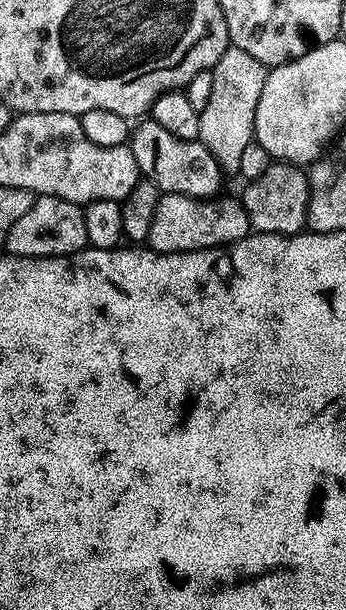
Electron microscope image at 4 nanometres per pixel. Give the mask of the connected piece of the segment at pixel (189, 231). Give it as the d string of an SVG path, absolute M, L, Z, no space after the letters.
M163 194L157 204L157 212L153 212L153 228L149 228L146 245L156 254L180 254L190 250L212 250L214 246L228 247L246 238L252 229L242 201L238 197L223 197L190 198L180 194Z

